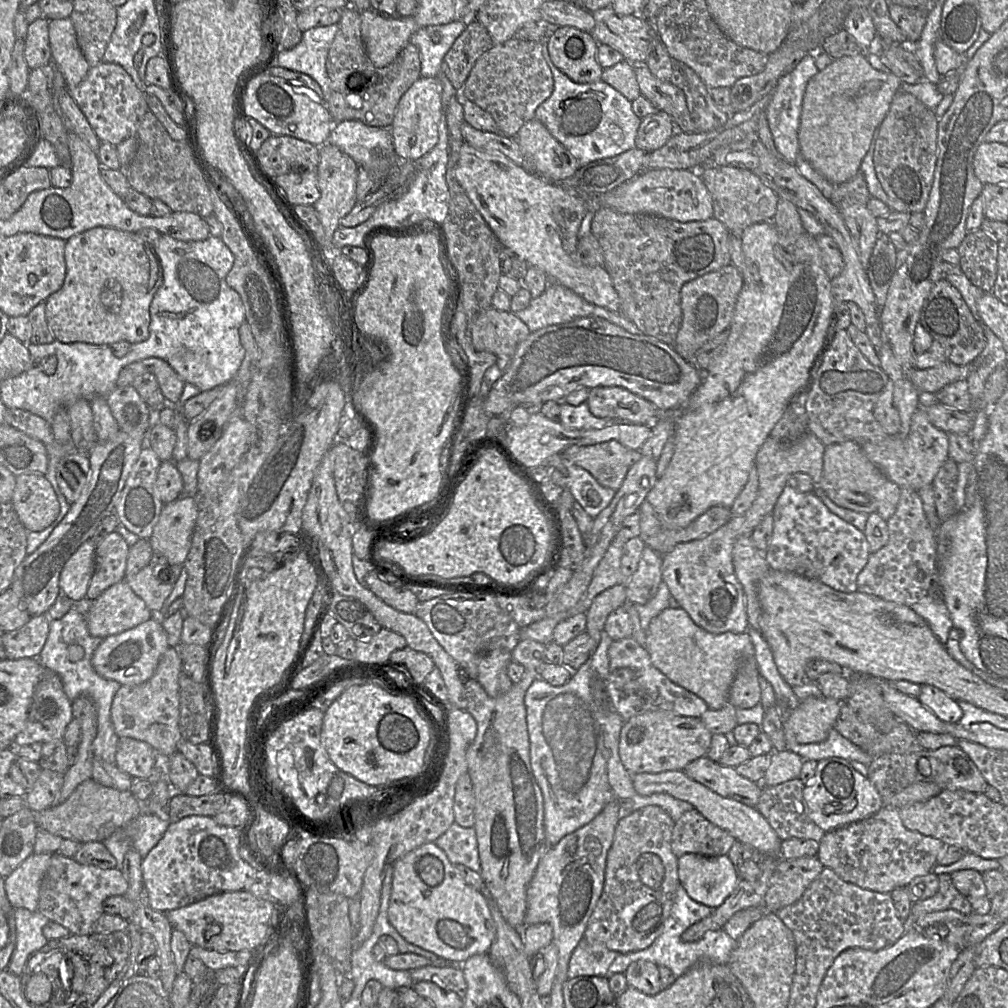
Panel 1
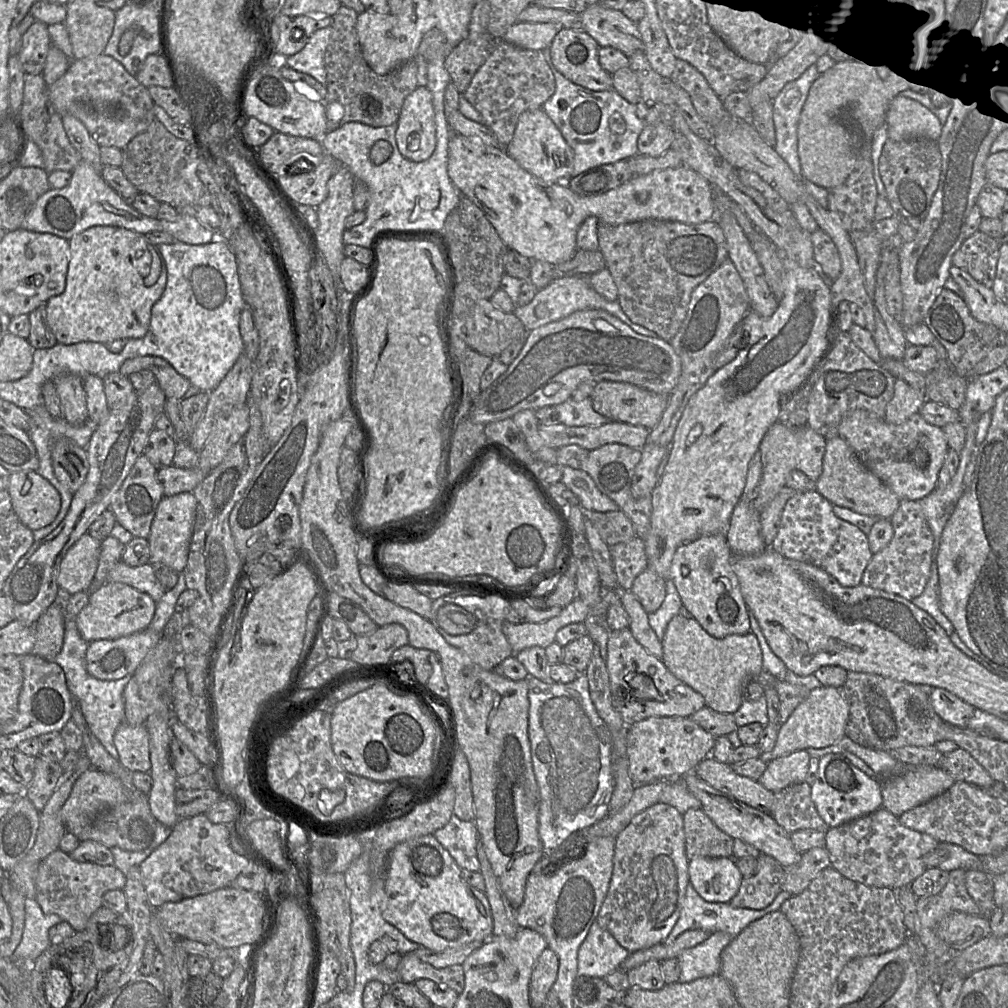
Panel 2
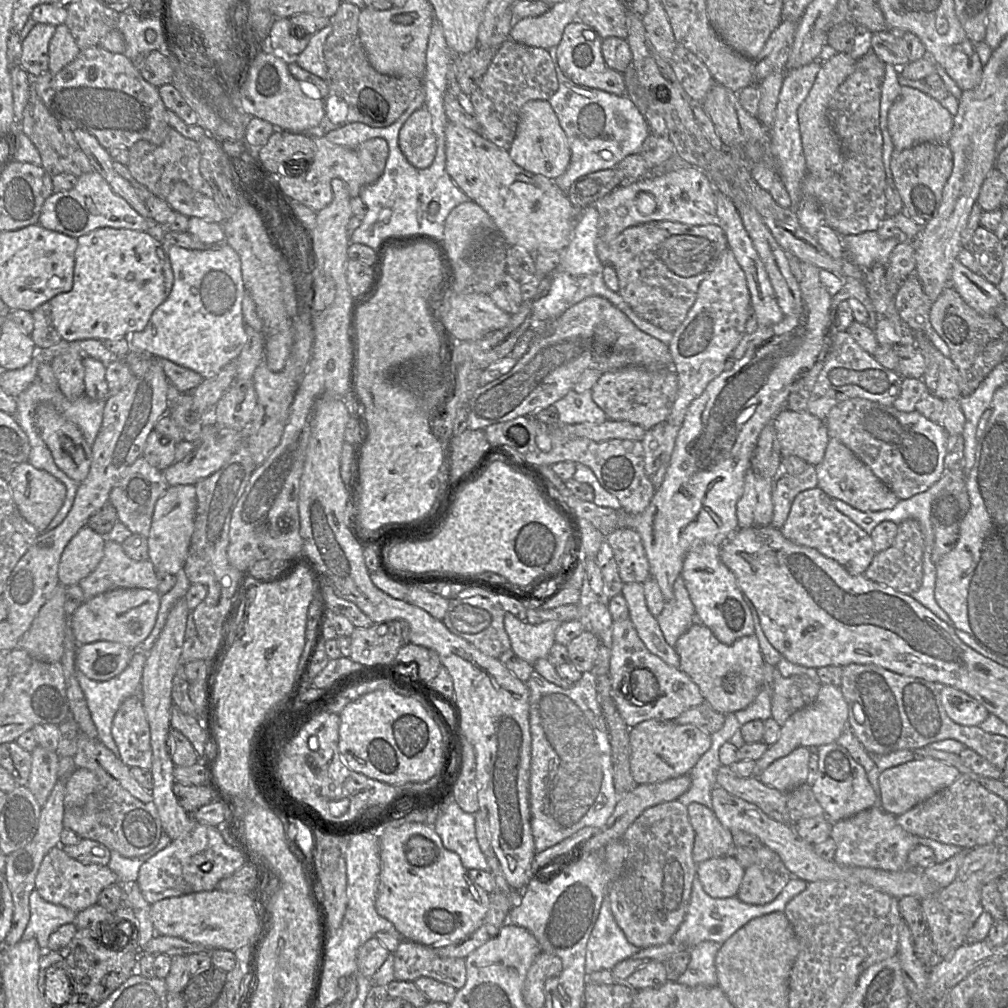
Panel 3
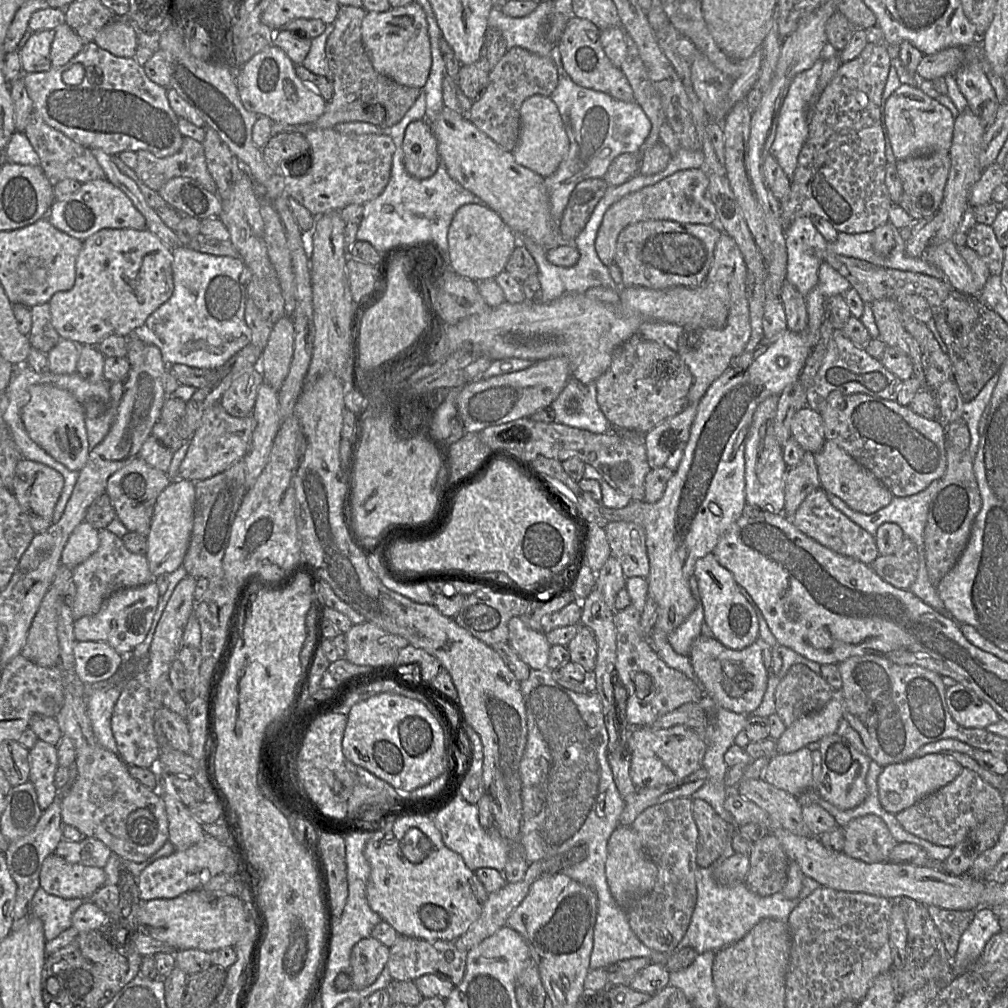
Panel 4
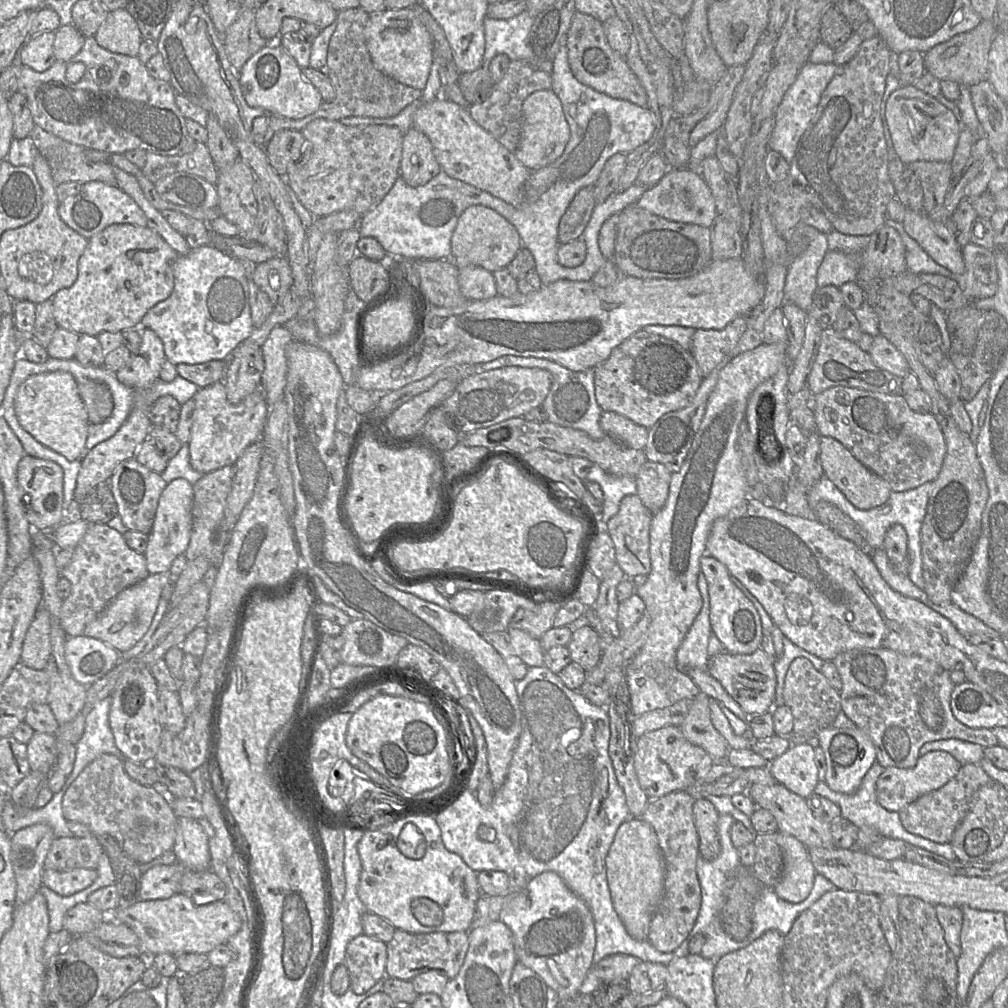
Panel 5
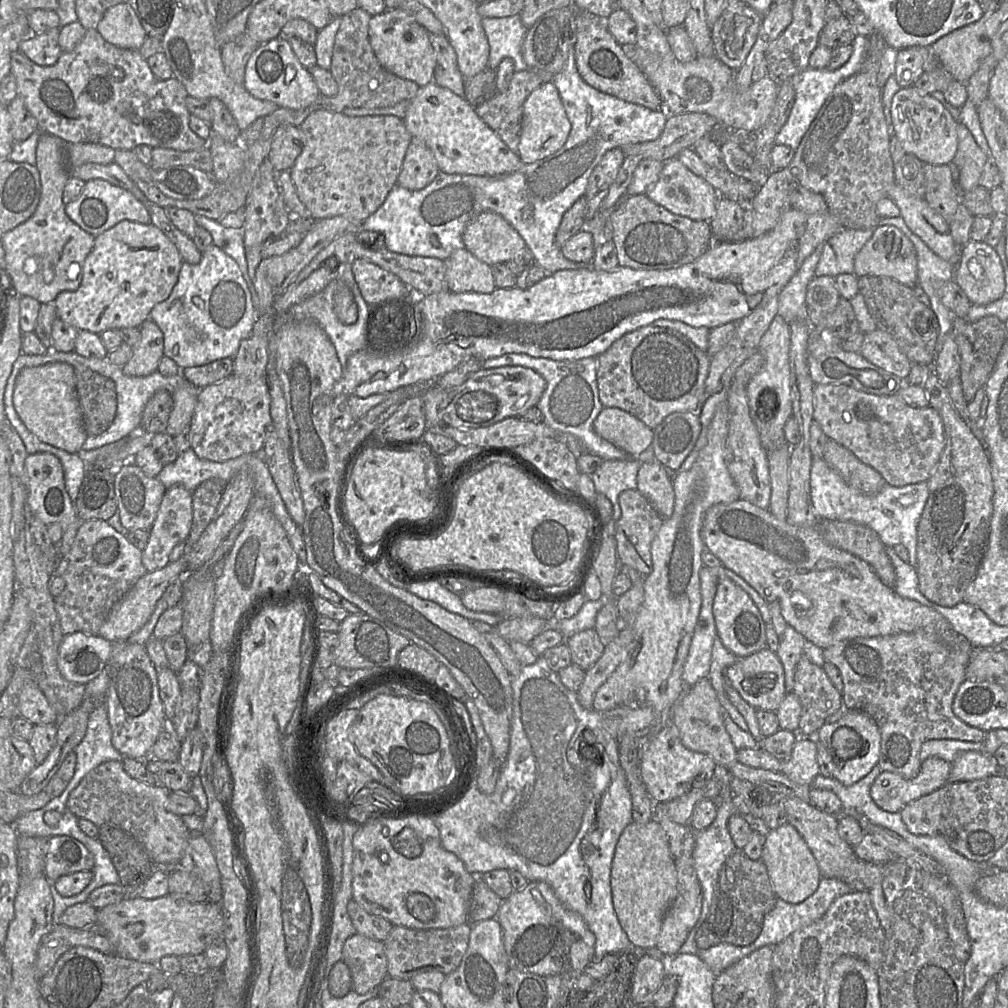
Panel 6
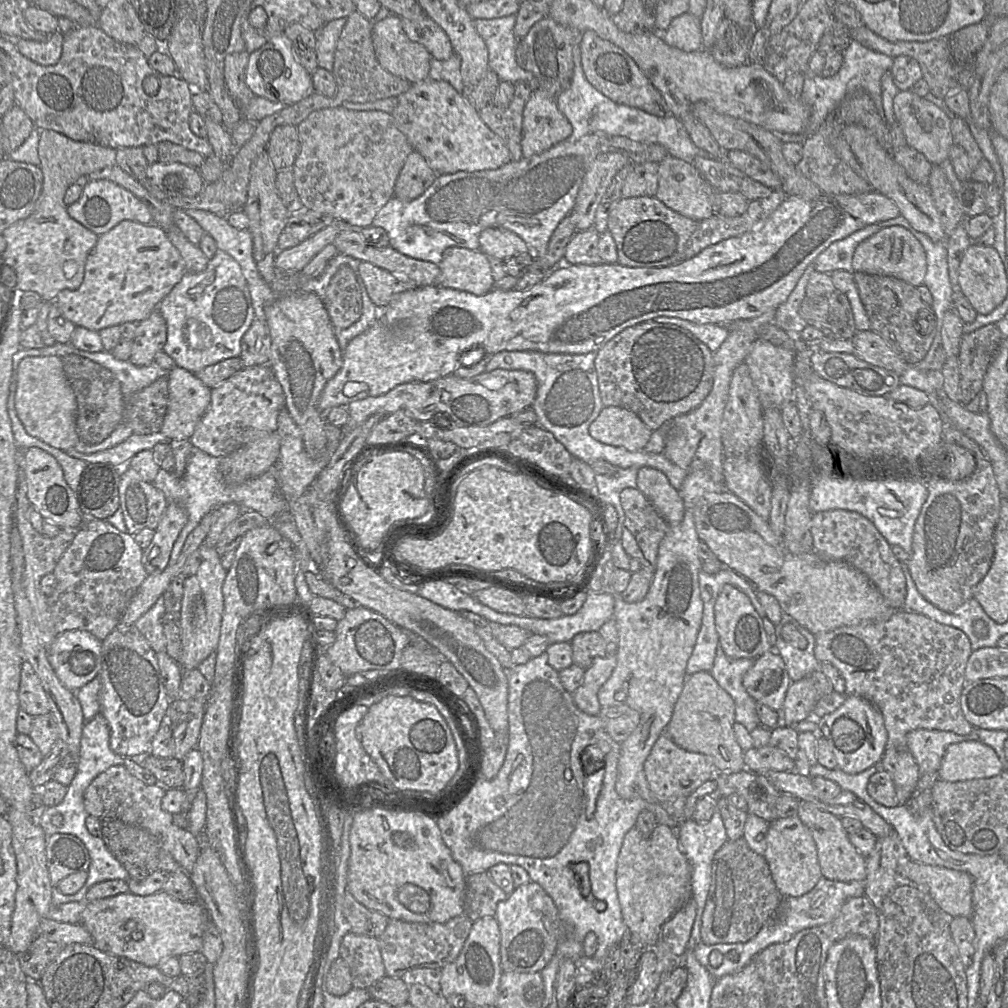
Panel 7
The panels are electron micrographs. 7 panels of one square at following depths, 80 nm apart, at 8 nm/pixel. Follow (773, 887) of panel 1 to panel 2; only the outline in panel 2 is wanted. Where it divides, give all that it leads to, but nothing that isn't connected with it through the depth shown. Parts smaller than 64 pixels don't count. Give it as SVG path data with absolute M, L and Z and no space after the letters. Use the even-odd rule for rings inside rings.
M825 847L813 848L802 853L797 864L785 868L783 891L791 896L801 894L819 873L830 866L829 853Z

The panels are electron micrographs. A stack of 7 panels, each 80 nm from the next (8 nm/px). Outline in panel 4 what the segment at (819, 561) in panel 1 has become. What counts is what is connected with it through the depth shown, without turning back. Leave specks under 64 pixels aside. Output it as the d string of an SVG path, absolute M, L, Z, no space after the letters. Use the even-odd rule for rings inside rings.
M823 488L813 490L799 505L791 520L801 532L839 554L868 565L880 555L874 536L835 508Z

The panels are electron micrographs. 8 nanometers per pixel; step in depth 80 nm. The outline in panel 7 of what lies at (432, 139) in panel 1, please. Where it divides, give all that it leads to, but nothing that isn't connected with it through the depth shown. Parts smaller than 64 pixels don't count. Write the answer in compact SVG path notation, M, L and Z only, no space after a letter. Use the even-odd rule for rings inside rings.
M413 150L396 180L394 196L403 202L410 202L420 197L433 184L437 176L425 158Z

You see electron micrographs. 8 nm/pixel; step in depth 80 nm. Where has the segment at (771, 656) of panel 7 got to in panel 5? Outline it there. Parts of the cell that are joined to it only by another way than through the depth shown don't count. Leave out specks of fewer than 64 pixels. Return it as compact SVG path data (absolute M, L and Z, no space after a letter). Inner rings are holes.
M759 647L750 654L732 654L726 650L710 658L706 670L727 691L727 693L740 705L748 715L764 714L776 706L776 674L774 668L775 657L770 657Z

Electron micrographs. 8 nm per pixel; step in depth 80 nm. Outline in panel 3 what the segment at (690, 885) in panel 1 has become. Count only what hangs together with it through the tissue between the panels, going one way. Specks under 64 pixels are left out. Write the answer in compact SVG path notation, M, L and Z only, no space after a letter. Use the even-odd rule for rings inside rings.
M726 855L697 864L696 876L709 896L728 898L737 895L745 870L734 856Z

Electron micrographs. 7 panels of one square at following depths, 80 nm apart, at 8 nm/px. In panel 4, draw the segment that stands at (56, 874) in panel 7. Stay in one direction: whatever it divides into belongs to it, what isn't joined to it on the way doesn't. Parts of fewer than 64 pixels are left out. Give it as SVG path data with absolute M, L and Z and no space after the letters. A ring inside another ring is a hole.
M86 837L79 842L60 840L54 854L72 864L104 868L112 851L102 841Z

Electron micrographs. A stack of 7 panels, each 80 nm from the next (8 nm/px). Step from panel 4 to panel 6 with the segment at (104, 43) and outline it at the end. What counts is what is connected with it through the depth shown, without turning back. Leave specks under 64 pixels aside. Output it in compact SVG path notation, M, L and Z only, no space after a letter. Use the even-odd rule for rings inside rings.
M127 1L106 9L97 31L113 45L137 51L147 37L139 18Z

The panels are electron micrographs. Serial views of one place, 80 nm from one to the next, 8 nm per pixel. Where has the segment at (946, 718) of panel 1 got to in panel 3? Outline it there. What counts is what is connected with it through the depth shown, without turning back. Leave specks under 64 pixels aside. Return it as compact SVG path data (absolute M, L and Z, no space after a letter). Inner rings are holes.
M942 686L940 695L947 715L957 724L979 726L990 715L980 702L952 686Z

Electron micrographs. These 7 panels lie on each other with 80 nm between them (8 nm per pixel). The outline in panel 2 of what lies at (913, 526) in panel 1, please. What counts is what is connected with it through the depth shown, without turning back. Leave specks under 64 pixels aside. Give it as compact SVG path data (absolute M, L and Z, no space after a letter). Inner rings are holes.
M901 500L890 522L893 537L885 548L873 554L864 570L861 583L912 601L921 595L930 577L934 536L918 500Z

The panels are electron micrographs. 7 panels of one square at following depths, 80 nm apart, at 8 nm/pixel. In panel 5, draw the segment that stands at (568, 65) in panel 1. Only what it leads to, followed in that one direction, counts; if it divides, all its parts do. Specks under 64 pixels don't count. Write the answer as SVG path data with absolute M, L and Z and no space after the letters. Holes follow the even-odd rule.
M576 11L566 37L566 45L571 71L579 82L611 97L648 107L644 87L625 58L610 47L602 22L591 15Z

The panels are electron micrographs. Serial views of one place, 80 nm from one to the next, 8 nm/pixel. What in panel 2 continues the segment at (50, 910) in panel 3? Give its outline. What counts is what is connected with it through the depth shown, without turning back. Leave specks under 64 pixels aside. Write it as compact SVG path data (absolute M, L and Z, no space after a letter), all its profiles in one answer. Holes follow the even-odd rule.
M35 898L26 899L22 938L10 958L23 967L29 967L50 946L49 929L61 921L58 915L43 912Z

